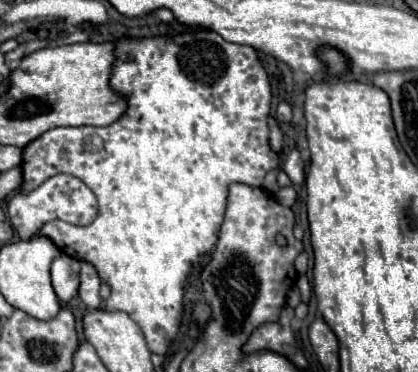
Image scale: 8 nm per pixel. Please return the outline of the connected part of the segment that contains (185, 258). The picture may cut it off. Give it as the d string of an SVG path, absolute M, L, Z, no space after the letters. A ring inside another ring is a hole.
M187 28L185 32L175 34L175 36L155 36L155 38L119 38L115 34L91 34L89 40L115 44L115 62L111 68L109 86L115 94L119 94L127 102L127 110L117 122L103 126L103 128L93 128L93 126L51 128L35 138L33 142L29 142L23 150L21 192L35 190L41 182L45 182L45 178L55 176L55 174L71 174L71 176L83 180L93 190L93 194L97 196L97 202L99 202L99 214L95 216L95 220L91 224L75 226L75 224L69 224L63 220L51 220L51 222L41 226L41 230L39 230L39 234L35 234L35 238L45 236L45 238L53 240L53 244L57 248L61 248L65 254L93 264L95 270L99 272L99 278L103 282L107 282L111 288L111 296L105 300L105 308L127 312L131 316L131 320L141 328L149 350L155 354L165 354L169 348L169 342L173 340L173 336L179 330L179 320L183 314L183 280L189 276L193 262L199 260L199 256L211 252L215 242L217 242L217 232L219 232L219 226L223 222L223 212L227 206L227 186L231 182L261 186L265 174L269 170L279 168L279 156L269 148L267 120L269 120L269 110L271 110L271 86L269 86L267 72L257 58L255 48L243 46L243 44L231 44L231 42L223 40L215 30L209 30L209 28Z

